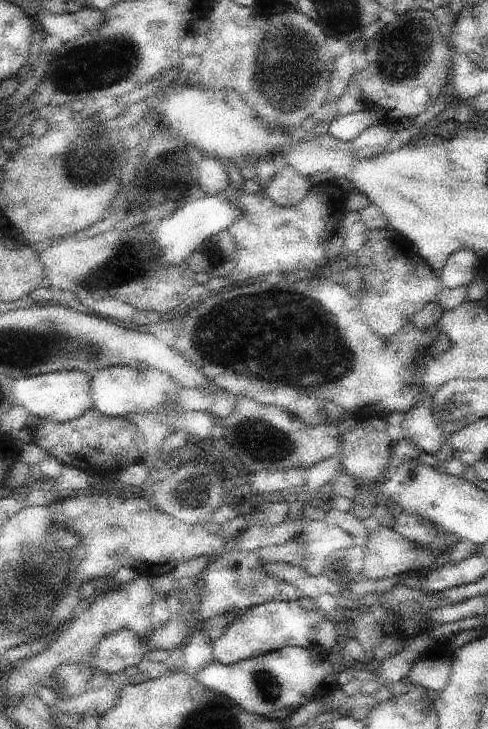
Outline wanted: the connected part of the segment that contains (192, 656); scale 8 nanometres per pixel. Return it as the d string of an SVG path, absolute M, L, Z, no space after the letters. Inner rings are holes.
M199 629L191 633L188 645L182 648L176 663L185 673L196 675L215 661L212 642Z

